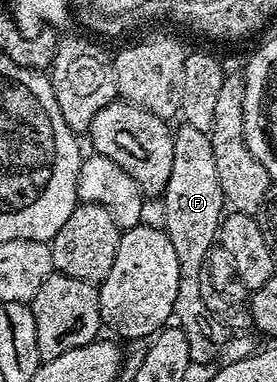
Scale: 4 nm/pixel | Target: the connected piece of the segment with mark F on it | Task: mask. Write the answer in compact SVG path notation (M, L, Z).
M185 123L179 127L172 137L174 166L170 182L162 193L166 206L166 222L162 227L174 246L174 254L178 254L178 324L189 339L191 363L198 366L211 360L219 361L220 351L230 339L230 329L208 313L200 297L200 281L206 272L208 251L217 243L220 225L226 215L226 197L218 182L218 166L214 162L209 133L194 130L194 126Z

